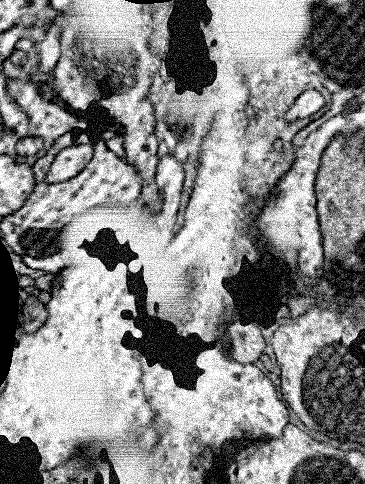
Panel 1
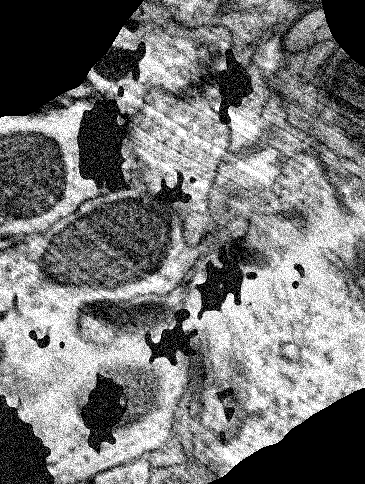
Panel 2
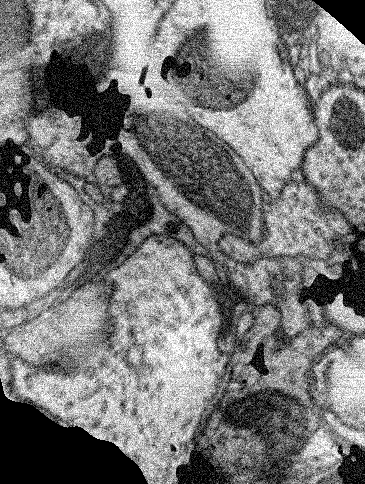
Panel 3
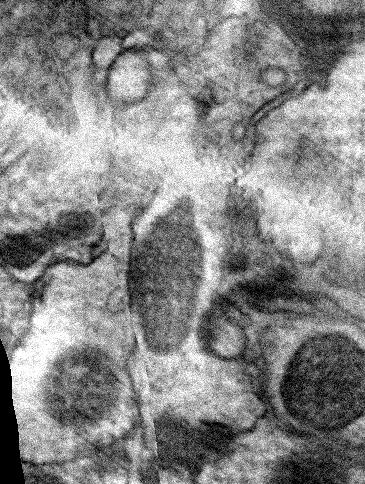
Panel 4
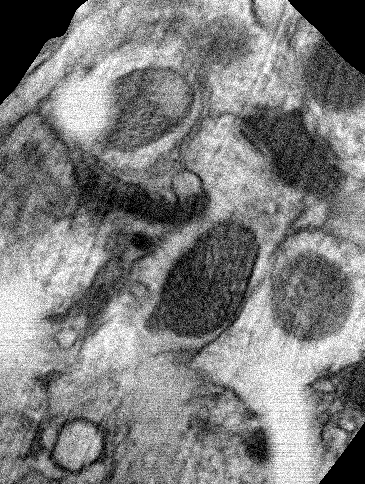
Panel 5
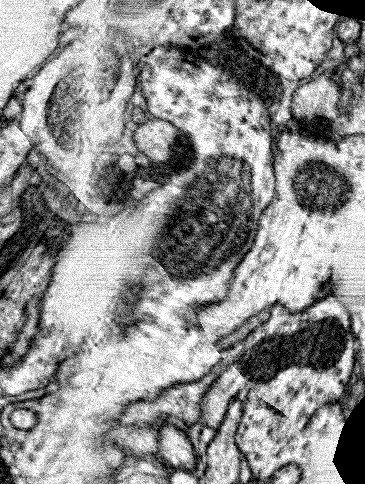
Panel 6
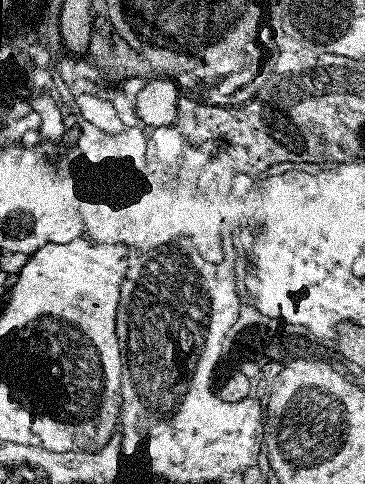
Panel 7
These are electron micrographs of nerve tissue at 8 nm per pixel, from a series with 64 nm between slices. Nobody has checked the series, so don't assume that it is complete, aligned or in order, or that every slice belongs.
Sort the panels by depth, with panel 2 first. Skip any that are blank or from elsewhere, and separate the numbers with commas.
2, 7, 3, 5, 4, 6, 1

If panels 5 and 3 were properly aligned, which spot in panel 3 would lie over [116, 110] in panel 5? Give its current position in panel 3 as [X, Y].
[24, 255]

